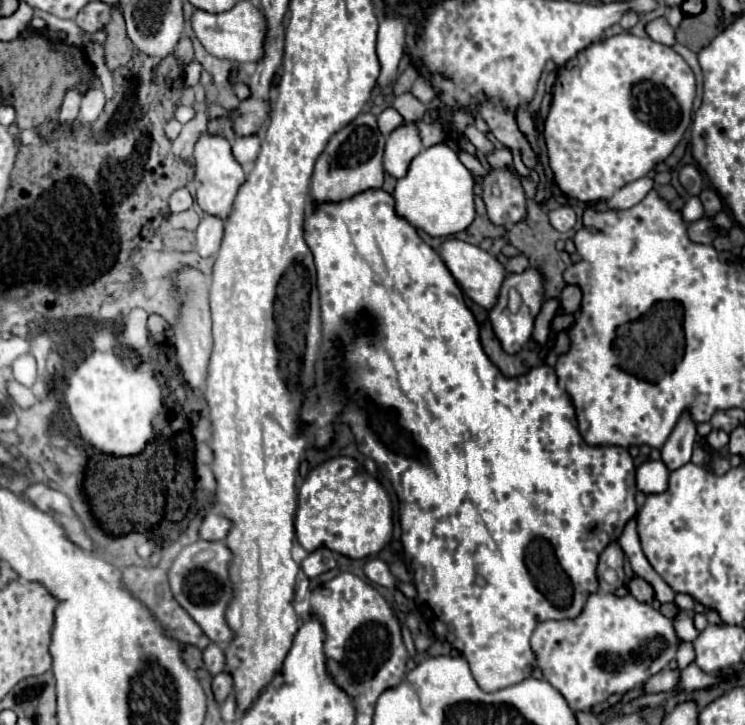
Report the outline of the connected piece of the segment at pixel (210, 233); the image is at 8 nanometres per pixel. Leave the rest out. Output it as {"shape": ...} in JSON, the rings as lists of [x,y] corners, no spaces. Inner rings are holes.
{"shape":[[[205,216],[195,232],[197,236],[197,254],[201,258],[209,258],[215,256],[219,246],[221,246],[221,238],[223,238],[223,228],[225,224],[219,218],[213,216]]]}

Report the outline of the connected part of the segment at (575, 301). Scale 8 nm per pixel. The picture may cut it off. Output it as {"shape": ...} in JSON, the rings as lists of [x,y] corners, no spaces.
{"shape":[[[565,286],[561,292],[561,306],[567,314],[577,314],[581,308],[581,288],[579,286]]]}

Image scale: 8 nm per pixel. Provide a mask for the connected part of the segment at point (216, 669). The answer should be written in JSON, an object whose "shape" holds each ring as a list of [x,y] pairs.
{"shape":[[[211,642],[211,644],[203,650],[203,662],[205,662],[205,668],[207,668],[213,676],[219,674],[219,672],[225,670],[225,666],[227,666],[225,650],[223,650],[219,644]]]}

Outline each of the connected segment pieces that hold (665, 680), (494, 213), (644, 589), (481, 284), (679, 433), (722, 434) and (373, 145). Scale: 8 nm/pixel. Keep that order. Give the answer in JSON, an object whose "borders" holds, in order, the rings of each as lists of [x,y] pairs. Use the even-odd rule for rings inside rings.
{"borders":[[[[663,668],[661,672],[657,672],[653,678],[647,680],[645,684],[645,692],[669,692],[679,684],[679,670],[671,670],[671,668]]],[[[509,166],[489,170],[481,182],[481,188],[483,188],[481,196],[483,196],[483,202],[487,206],[487,216],[493,224],[513,226],[525,216],[525,212],[527,212],[525,190],[521,186],[521,180],[515,176],[515,172]],[[493,180],[497,180],[497,184],[501,188],[499,198],[495,198],[491,194]]],[[[635,576],[635,578],[631,578],[627,582],[627,590],[639,602],[645,602],[645,604],[653,602],[653,588],[643,578],[639,578],[639,576]]],[[[445,240],[439,248],[439,254],[443,258],[443,262],[447,264],[449,272],[453,274],[453,278],[461,284],[461,288],[467,292],[467,296],[477,302],[479,306],[483,306],[485,310],[491,310],[495,304],[497,304],[497,298],[499,298],[499,290],[503,286],[503,280],[507,276],[505,272],[505,266],[489,252],[481,250],[479,246],[473,246],[473,244],[467,244],[463,240]]],[[[683,412],[665,446],[661,448],[661,458],[669,470],[677,470],[689,462],[695,442],[695,422],[689,412]]],[[[711,430],[711,434],[707,436],[707,442],[711,448],[723,448],[729,442],[729,434],[725,430]]],[[[359,114],[349,126],[333,134],[323,154],[317,158],[315,172],[311,178],[311,206],[317,208],[325,202],[343,202],[365,190],[377,190],[383,186],[383,148],[385,138],[377,128],[373,114]]]]}

